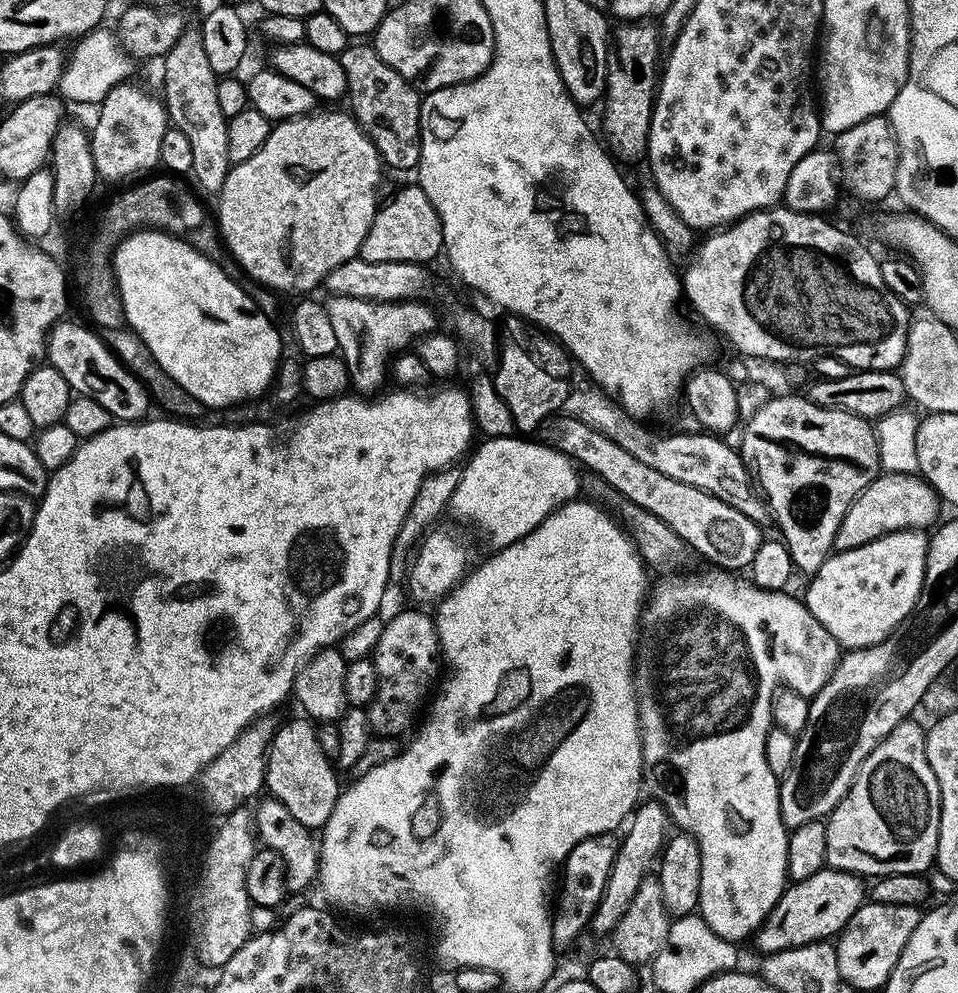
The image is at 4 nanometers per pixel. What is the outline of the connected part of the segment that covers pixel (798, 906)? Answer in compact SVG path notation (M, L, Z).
M819 872L801 884L792 884L784 897L767 913L766 919L755 933L754 941L765 957L802 946L819 944L839 937L850 918L866 903L866 884L861 877L850 872Z

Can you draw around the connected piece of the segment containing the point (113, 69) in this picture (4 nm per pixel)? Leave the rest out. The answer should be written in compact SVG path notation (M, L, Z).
M108 26L93 29L74 47L58 89L59 95L67 103L99 106L117 86L129 83L134 78L136 64L126 52L119 34L108 29Z

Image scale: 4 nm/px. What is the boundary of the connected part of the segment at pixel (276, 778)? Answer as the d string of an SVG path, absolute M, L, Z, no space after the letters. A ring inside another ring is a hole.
M303 719L292 720L288 725L285 723L273 738L267 755L266 788L271 799L290 810L292 817L302 822L302 826L309 830L323 830L340 801L342 776L330 752L324 749L324 744L316 733L317 725L311 719Z

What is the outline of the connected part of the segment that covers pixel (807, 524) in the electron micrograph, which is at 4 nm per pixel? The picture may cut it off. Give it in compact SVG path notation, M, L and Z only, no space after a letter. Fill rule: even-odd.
M772 398L762 410L750 421L747 421L748 429L744 432L744 452L742 448L742 460L745 465L753 466L754 476L760 479L759 491L768 495L768 504L772 507L772 512L776 515L776 520L780 523L780 528L784 531L782 541L790 552L793 566L797 573L805 572L808 578L817 576L828 557L833 555L836 546L836 535L842 526L842 522L852 501L856 500L865 488L868 487L870 479L877 471L878 466L870 466L868 462L858 462L854 458L842 456L842 454L814 454L806 448L796 448L796 446L786 446L780 440L790 440L790 442L802 442L802 430L806 426L805 421L800 418L791 417L794 410L792 408L793 399ZM786 428L799 428L800 432L786 432Z

